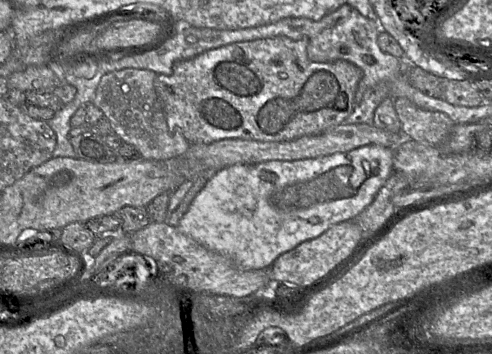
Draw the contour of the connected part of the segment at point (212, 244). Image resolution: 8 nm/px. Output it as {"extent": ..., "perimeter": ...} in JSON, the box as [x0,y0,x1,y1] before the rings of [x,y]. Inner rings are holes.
{"extent":[177,145,394,270],"perimeter":[[[366,145],[348,152],[338,152],[317,158],[291,161],[272,160],[256,164],[235,164],[225,167],[218,171],[197,194],[187,212],[180,220],[177,228],[180,232],[191,237],[206,248],[219,254],[226,255],[240,268],[253,270],[267,269],[280,255],[294,249],[300,243],[320,236],[335,224],[356,218],[372,203],[380,188],[394,172],[393,156],[394,148],[380,145]]]}

